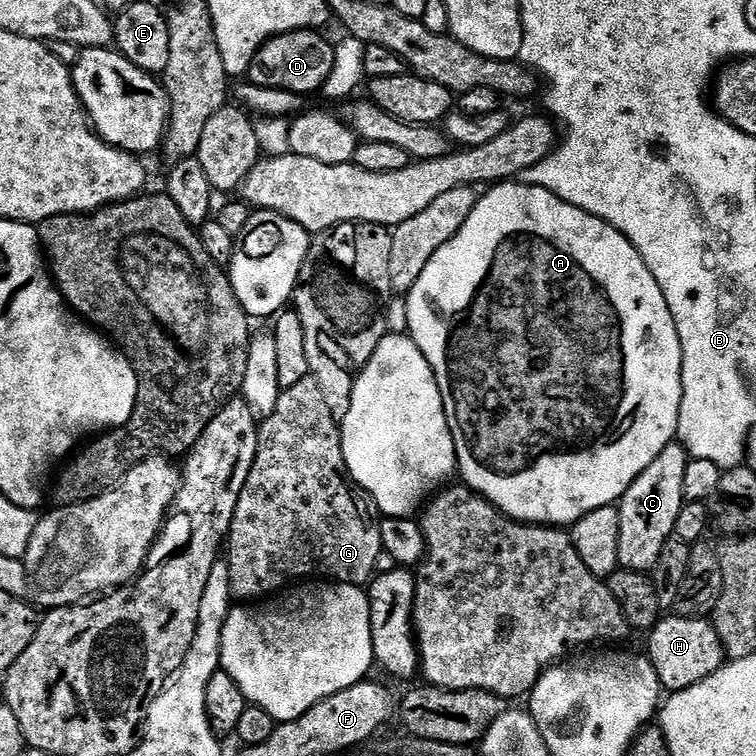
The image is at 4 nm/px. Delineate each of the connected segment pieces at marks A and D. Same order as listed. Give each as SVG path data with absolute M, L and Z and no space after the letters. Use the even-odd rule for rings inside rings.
M501 182L489 187L485 192L488 193L477 199L474 210L470 214L470 218L466 218L462 230L458 230L458 234L454 234L454 238L450 238L450 242L443 244L434 254L434 258L430 258L430 262L426 262L426 270L422 270L422 274L418 274L418 282L414 282L412 289L406 293L406 300L408 300L408 328L406 328L406 332L412 337L418 350L422 350L426 362L430 362L430 370L436 375L438 390L442 394L442 402L444 403L444 413L448 419L456 447L459 479L464 479L461 481L467 487L475 490L480 496L485 496L499 512L505 512L511 520L523 520L526 524L571 526L586 514L590 514L590 510L607 508L619 502L629 486L650 466L650 462L654 462L654 458L658 458L658 454L662 454L662 450L666 450L666 446L677 439L676 427L682 406L682 346L678 338L678 330L674 326L674 318L666 306L666 298L662 294L654 274L650 274L646 262L638 254L636 247L617 228L578 206L567 204L561 196L547 192L544 188L534 188L530 184Z
M299 28L297 32L287 32L281 36L271 36L256 51L252 65L248 67L247 79L253 84L274 90L287 92L319 93L324 87L326 78L334 70L336 48L319 31L310 28Z

